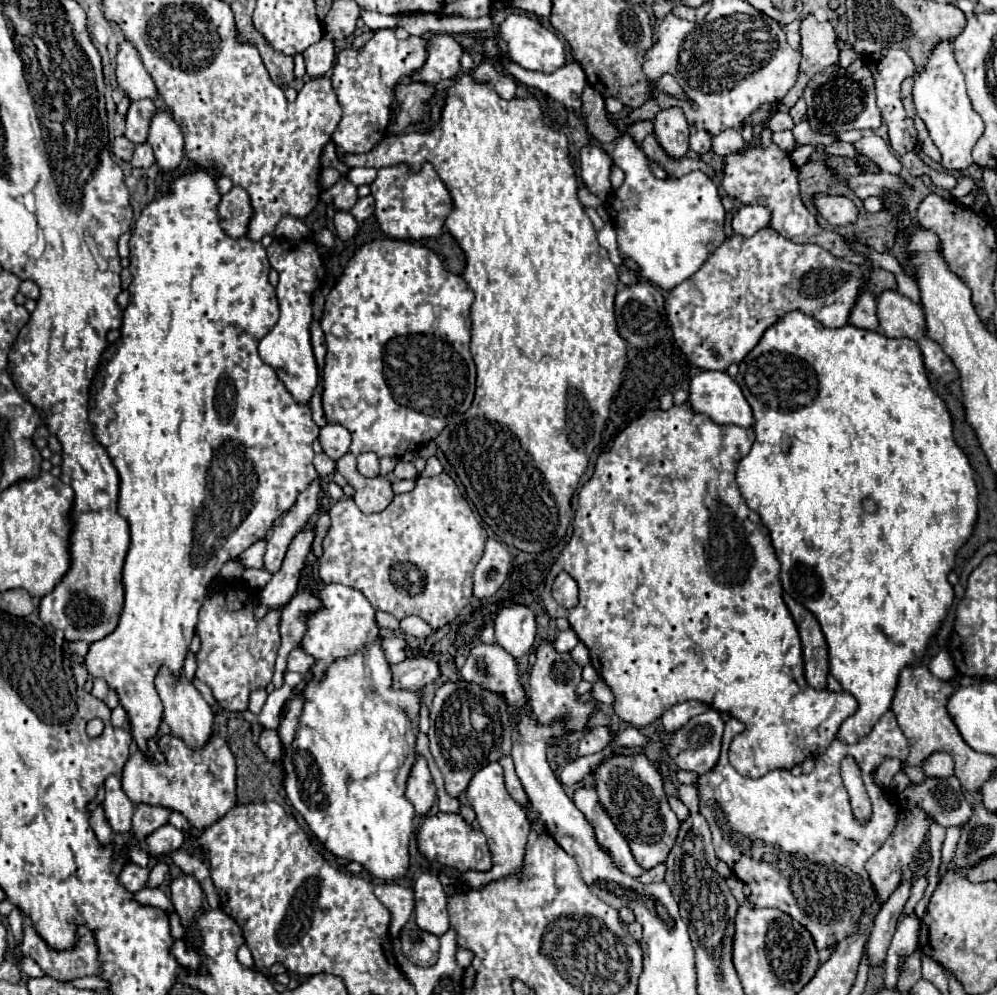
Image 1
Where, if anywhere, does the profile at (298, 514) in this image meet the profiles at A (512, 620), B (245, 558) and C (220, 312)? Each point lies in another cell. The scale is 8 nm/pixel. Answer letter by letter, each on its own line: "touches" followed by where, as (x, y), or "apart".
A: apart
B: touches (264, 553)
C: touches (290, 507)

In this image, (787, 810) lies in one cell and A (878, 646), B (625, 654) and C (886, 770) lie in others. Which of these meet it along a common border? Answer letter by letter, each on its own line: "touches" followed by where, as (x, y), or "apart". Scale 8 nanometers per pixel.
A: touches (861, 736)
B: touches (758, 777)
C: touches (877, 766)

